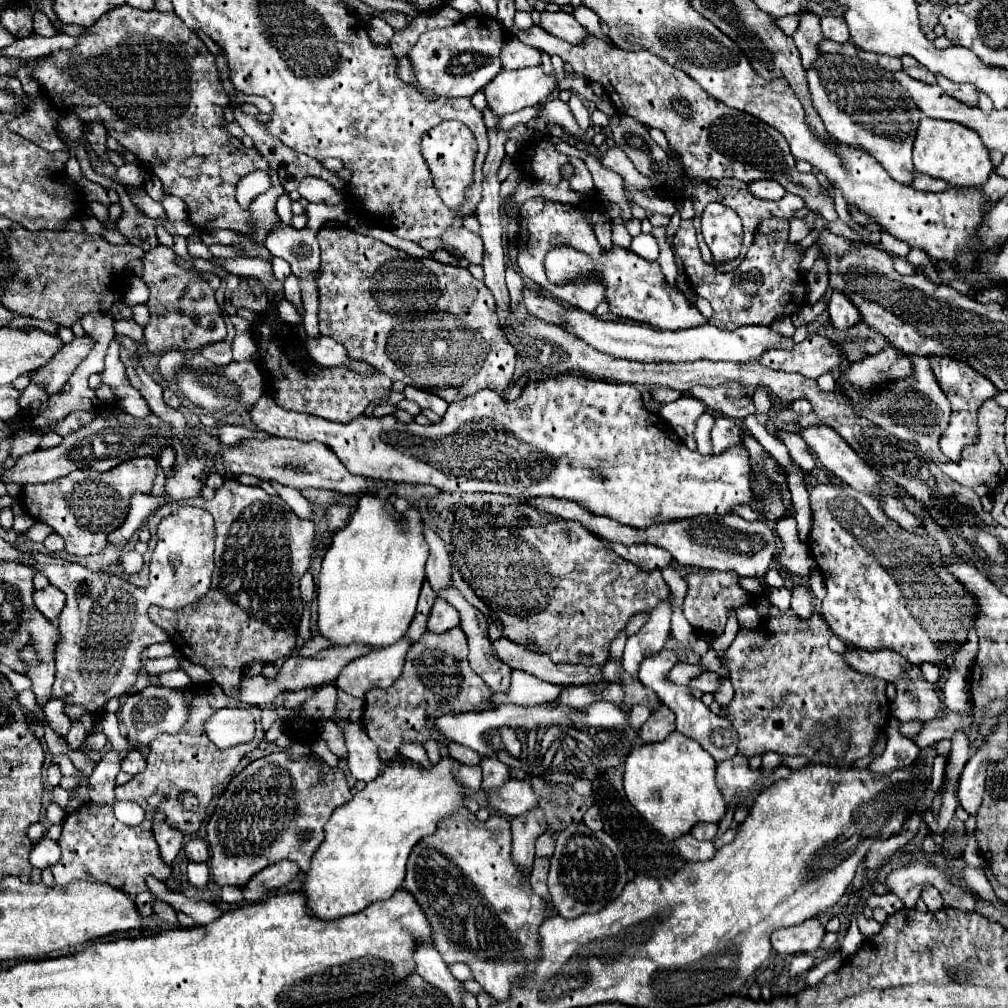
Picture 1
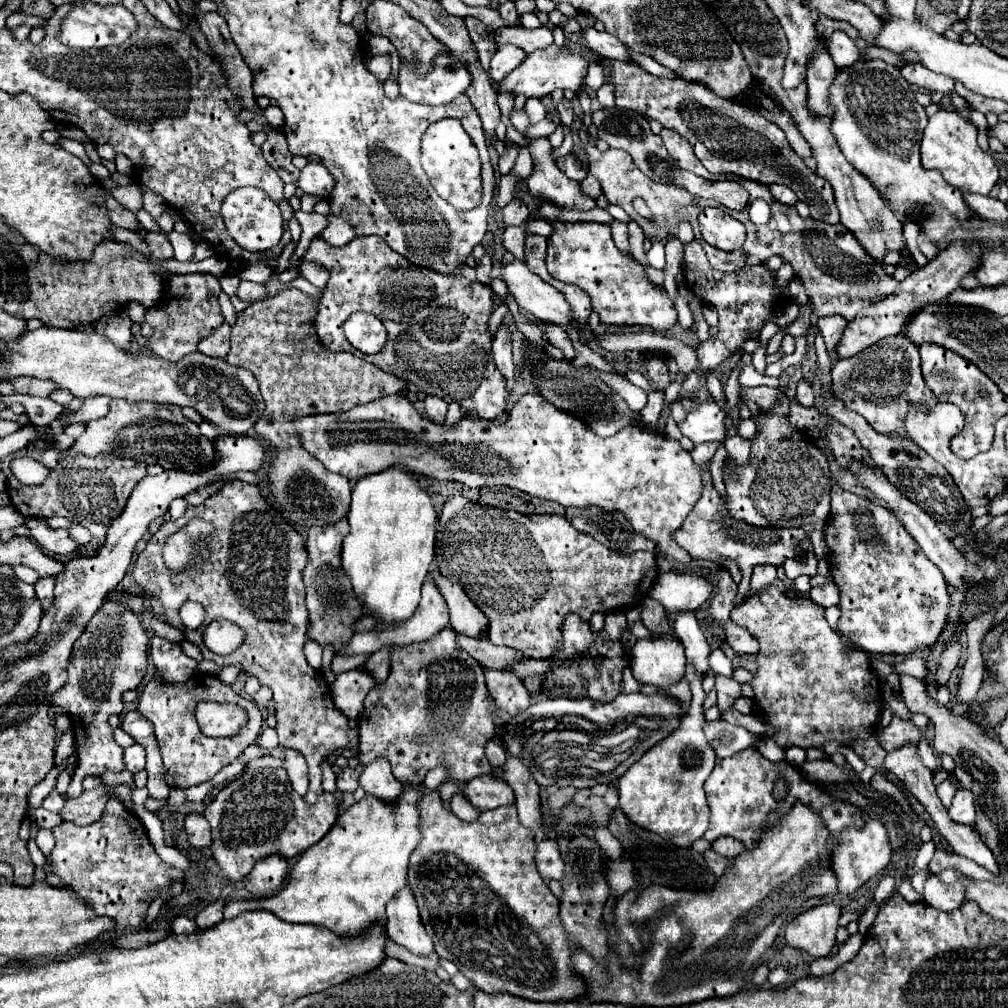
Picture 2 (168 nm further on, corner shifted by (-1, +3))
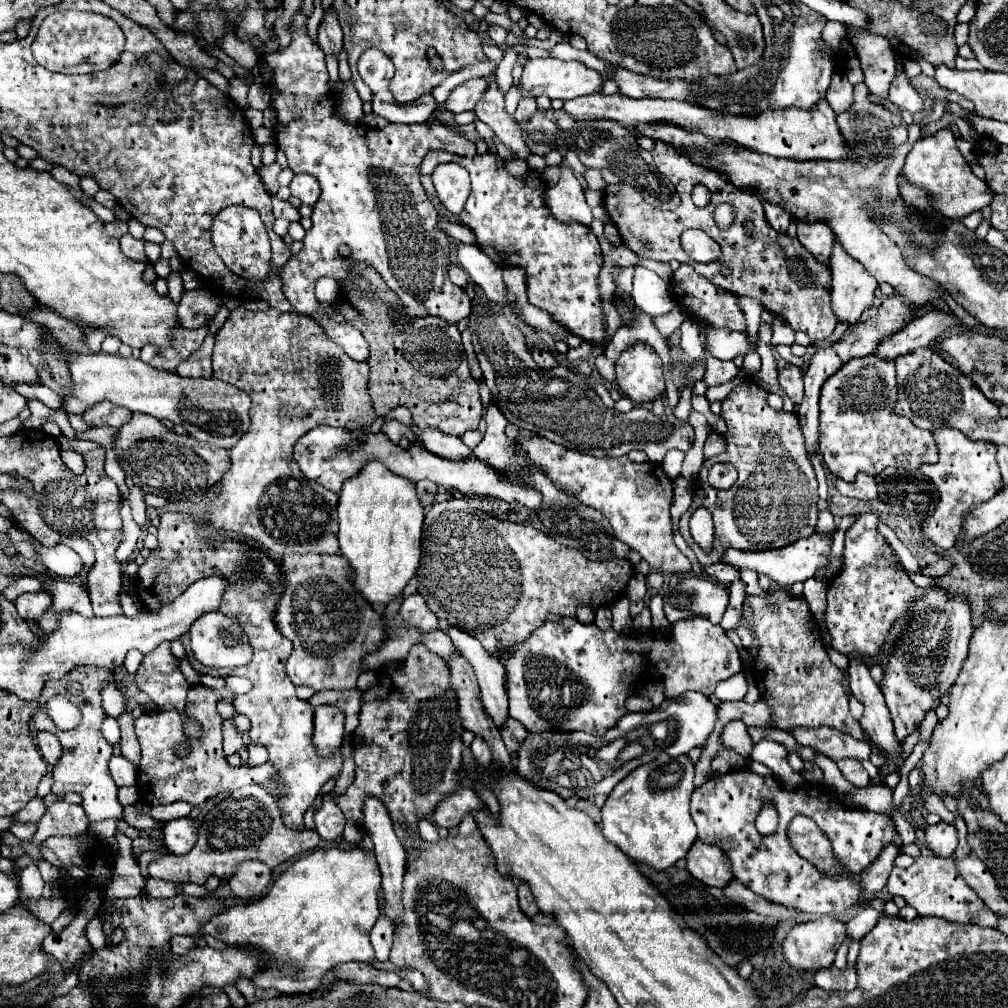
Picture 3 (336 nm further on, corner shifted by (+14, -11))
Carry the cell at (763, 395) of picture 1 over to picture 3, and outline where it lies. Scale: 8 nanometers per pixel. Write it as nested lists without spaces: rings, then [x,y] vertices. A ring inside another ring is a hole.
[[[738,296],[738,304],[740,304],[740,308],[745,316],[746,331],[754,338],[756,332],[758,332],[758,326],[761,323],[761,314],[764,306],[758,300],[748,298],[748,296]]]

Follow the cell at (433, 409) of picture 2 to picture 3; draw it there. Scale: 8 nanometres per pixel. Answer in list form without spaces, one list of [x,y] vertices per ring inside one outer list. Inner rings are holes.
[[[424,430],[420,432],[420,438],[428,452],[444,460],[468,460],[472,456],[472,450],[458,436],[446,436],[438,430]]]

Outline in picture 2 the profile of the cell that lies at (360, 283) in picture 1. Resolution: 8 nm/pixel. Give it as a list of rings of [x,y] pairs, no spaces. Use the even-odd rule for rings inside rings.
[[[317,236],[311,242],[305,258],[321,264],[329,272],[329,282],[327,288],[323,290],[317,320],[315,320],[319,340],[327,350],[351,352],[385,372],[393,372],[393,376],[413,382],[425,394],[441,396],[445,402],[463,404],[469,400],[469,410],[475,416],[495,420],[499,414],[507,410],[507,394],[509,394],[507,380],[491,360],[493,336],[489,334],[489,324],[487,324],[495,308],[493,302],[495,292],[491,290],[491,286],[481,282],[471,282],[465,276],[451,276],[451,274],[441,274],[433,268],[415,266],[405,256],[391,250],[385,244],[385,240],[381,240],[379,236],[359,236],[345,246],[331,246],[321,236]],[[355,312],[375,314],[387,328],[387,344],[383,346],[383,350],[379,350],[373,356],[355,350],[343,334],[343,322]]]

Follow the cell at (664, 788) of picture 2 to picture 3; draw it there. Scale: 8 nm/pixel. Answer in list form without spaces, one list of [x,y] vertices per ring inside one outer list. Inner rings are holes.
[[[688,756],[656,758],[656,762],[638,766],[624,780],[620,780],[614,790],[608,794],[606,804],[602,806],[602,832],[614,842],[624,854],[628,854],[636,862],[644,862],[656,870],[666,870],[674,866],[680,858],[684,858],[696,840],[696,826],[690,816],[690,796],[694,792],[694,764]]]

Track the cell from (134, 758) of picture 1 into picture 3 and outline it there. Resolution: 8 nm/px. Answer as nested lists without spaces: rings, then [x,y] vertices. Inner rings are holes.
[[[112,756],[108,766],[110,766],[110,772],[112,772],[112,778],[114,778],[116,786],[134,786],[136,784],[138,770],[124,756]]]

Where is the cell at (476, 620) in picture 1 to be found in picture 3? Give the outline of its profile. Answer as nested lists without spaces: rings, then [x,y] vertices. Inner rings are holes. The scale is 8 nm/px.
[[[508,718],[506,728],[502,730],[502,740],[504,740],[508,752],[518,752],[522,742],[526,740],[526,736],[528,736],[526,728],[520,722],[516,722],[514,718]]]

